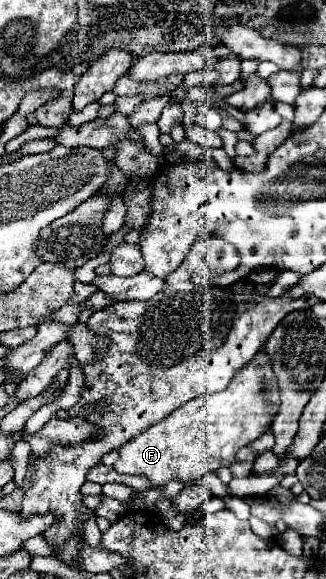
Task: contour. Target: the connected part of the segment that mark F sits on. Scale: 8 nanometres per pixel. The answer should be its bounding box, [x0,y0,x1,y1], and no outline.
[113,351,276,488]

